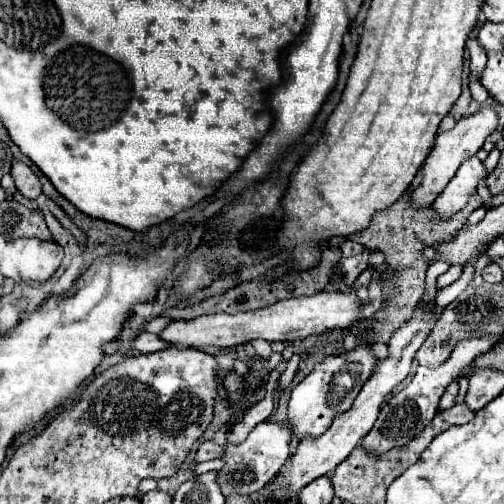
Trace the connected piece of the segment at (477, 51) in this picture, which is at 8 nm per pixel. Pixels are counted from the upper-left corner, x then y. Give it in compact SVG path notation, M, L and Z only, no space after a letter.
M468 40L468 50L470 50L470 78L474 76L478 82L482 78L482 72L486 68L486 54L484 48L476 40Z

